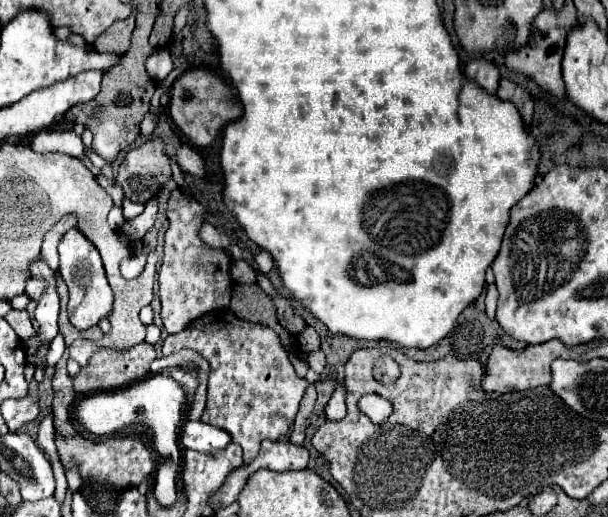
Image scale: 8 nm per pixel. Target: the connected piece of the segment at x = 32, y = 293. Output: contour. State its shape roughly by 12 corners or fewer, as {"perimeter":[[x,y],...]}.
{"perimeter":[[40,257],[30,265],[24,291],[38,301],[36,319],[56,323],[60,305],[50,271]]}

